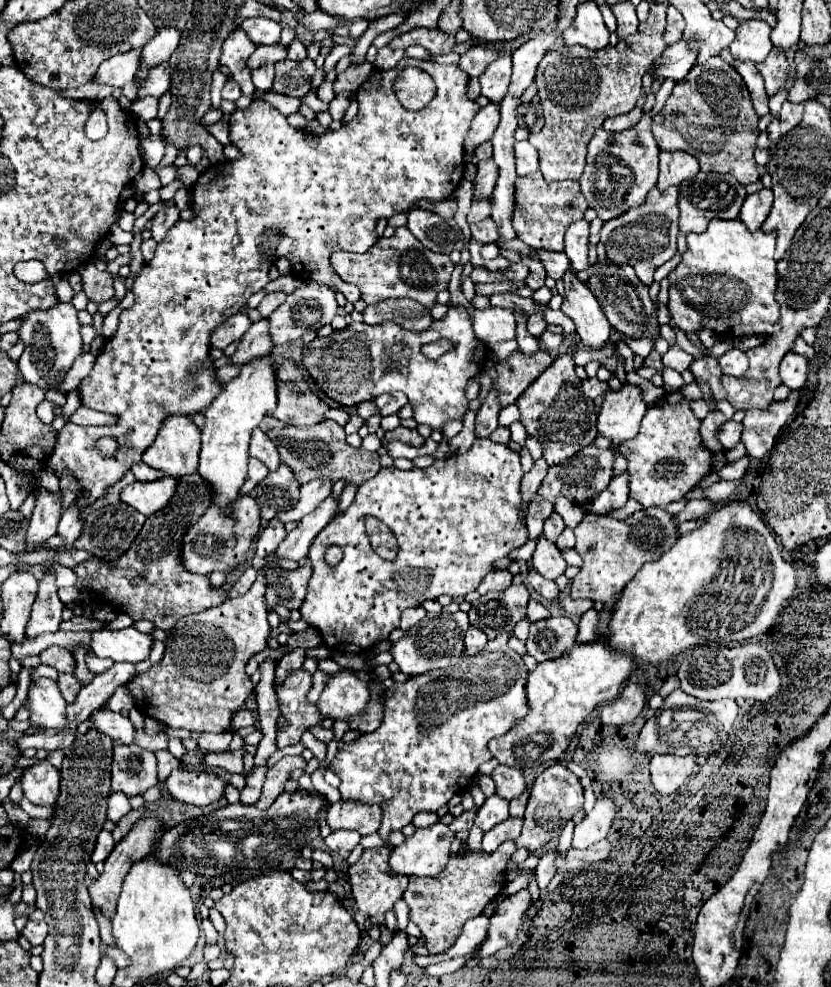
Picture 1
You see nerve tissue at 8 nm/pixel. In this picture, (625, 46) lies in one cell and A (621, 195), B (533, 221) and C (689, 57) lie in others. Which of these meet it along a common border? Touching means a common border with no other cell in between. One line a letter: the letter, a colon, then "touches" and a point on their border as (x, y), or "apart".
A: touches (586, 152)
B: touches (556, 180)
C: touches (658, 60)

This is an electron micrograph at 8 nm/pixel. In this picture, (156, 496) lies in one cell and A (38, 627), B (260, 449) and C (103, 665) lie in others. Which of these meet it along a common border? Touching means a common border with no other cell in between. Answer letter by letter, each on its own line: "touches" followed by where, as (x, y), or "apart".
A: apart
B: apart
C: apart

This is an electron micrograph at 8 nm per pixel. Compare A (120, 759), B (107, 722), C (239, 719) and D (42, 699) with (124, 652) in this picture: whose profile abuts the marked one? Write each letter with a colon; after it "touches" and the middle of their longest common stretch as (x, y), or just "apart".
A: apart
B: apart
C: apart
D: apart

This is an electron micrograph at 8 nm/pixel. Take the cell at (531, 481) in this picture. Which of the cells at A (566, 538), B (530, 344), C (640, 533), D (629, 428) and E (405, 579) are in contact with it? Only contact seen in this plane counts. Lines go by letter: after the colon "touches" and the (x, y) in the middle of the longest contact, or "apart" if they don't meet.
A: apart
B: apart
C: apart
D: apart
E: touches (521, 495)

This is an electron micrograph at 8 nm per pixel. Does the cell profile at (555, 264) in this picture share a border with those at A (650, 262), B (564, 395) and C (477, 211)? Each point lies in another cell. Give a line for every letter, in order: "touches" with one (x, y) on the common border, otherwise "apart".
A: apart
B: apart
C: apart

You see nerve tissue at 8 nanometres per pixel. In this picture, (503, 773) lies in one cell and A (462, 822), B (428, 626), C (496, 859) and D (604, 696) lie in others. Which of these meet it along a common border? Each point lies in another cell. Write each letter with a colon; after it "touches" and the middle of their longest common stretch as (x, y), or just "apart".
A: apart
B: apart
C: apart
D: touches (511, 766)

